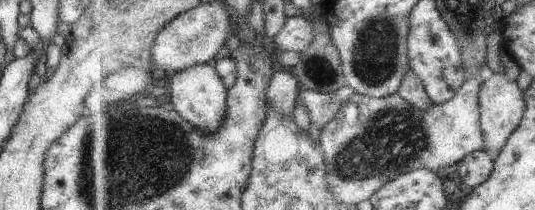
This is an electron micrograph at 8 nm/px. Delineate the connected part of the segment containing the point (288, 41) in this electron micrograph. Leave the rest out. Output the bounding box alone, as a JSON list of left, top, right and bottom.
[275,17,315,52]

